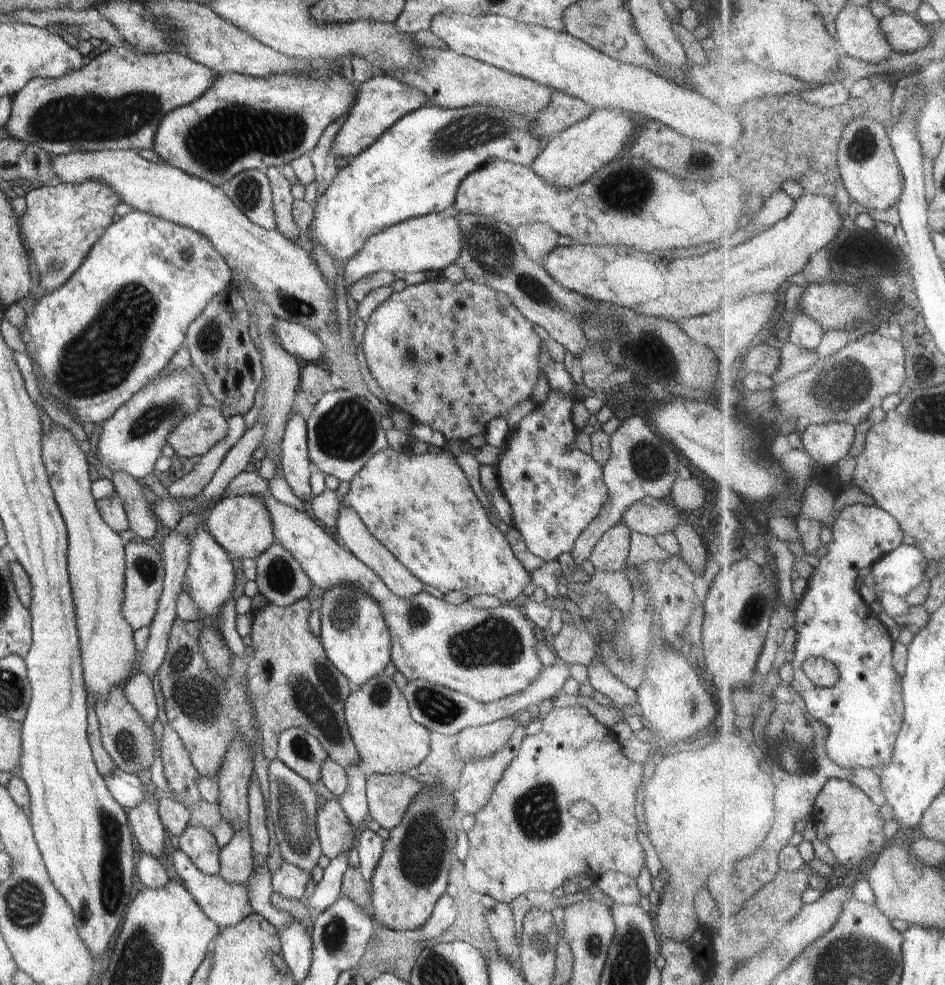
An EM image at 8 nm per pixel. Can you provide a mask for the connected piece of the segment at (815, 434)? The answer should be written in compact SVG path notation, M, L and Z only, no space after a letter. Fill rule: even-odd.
M812 423L803 436L809 455L820 465L834 465L844 460L856 442L852 423Z

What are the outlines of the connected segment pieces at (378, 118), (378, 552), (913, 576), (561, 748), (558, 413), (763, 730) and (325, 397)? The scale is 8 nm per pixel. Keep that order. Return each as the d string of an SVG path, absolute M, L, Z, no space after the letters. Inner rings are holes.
M376 73L369 80L358 84L357 88L355 101L348 117L336 134L330 148L330 154L336 159L348 159L360 155L403 116L425 106L427 99L422 92L402 84L388 74Z
M342 498L339 500L339 515L335 527L338 536L344 542L344 548L358 560L361 560L368 568L371 568L376 576L390 589L390 592L393 592L397 597L409 597L414 596L417 592L424 591L423 582L420 582L405 566L402 566L390 554L390 551L370 534L359 514L352 507L349 507Z
M906 542L896 550L883 556L868 570L874 576L876 588L860 585L860 594L869 605L879 601L885 593L892 593L904 598L916 590L926 580L929 558L924 551Z
M572 705L567 707L553 708L542 721L540 732L535 735L526 735L520 743L518 754L514 757L512 763L503 772L502 778L498 784L494 785L494 790L488 804L483 806L475 814L475 824L467 833L469 840L468 854L464 860L464 870L468 878L468 886L480 894L492 896L498 903L511 903L514 897L530 892L542 891L552 894L555 888L562 886L566 880L586 874L594 881L607 870L624 873L630 878L637 879L645 864L645 855L640 842L637 839L636 831L638 829L634 804L636 804L636 790L640 789L640 780L642 780L643 766L640 763L632 762L624 756L621 751L620 742L616 738L616 733L604 726L598 719L585 707ZM577 800L587 800L598 811L598 818L593 823L583 823L574 818L568 810L568 807Z
M550 390L542 404L525 416L510 434L502 460L496 465L499 488L510 503L513 526L524 537L524 544L532 554L545 562L569 553L584 529L601 514L608 498L603 468L591 457L576 448L577 428L571 421L574 398Z
M790 685L769 691L763 703L750 708L740 718L753 744L765 758L776 785L777 821L772 830L774 840L764 842L766 848L778 850L776 854L781 854L780 850L784 850L790 844L790 840L784 838L794 836L796 824L806 823L809 817L813 816L821 789L831 778L850 780L869 793L876 804L888 804L881 776L876 770L864 767L842 768L830 758L827 751L830 729L815 719L807 708L804 696Z
M347 388L324 393L314 406L307 426L307 451L313 469L350 482L373 454L389 447L380 413L365 397Z

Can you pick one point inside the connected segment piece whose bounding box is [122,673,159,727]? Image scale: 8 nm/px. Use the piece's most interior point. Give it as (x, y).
(138, 689)

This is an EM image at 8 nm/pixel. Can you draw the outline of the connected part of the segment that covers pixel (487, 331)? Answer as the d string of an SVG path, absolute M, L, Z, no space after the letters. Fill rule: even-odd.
M465 277L460 282L449 281L438 282L438 280L424 281L417 285L408 285L401 291L394 291L388 300L385 300L372 312L368 322L365 324L363 342L361 344L367 367L371 375L376 379L378 386L386 395L387 401L395 410L402 410L411 414L415 423L430 426L433 430L442 432L446 442L468 441L472 436L483 434L486 425L498 417L506 418L508 412L518 406L520 402L532 398L535 384L540 374L539 356L543 349L543 342L534 330L534 325L526 320L525 316L510 302L503 293L480 284Z

